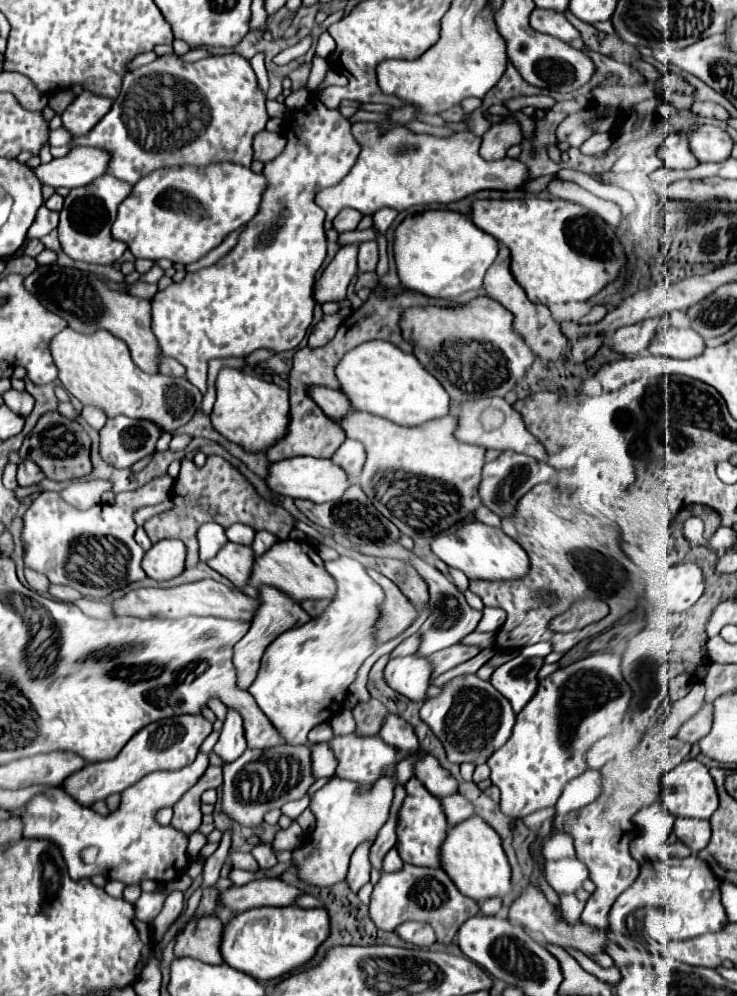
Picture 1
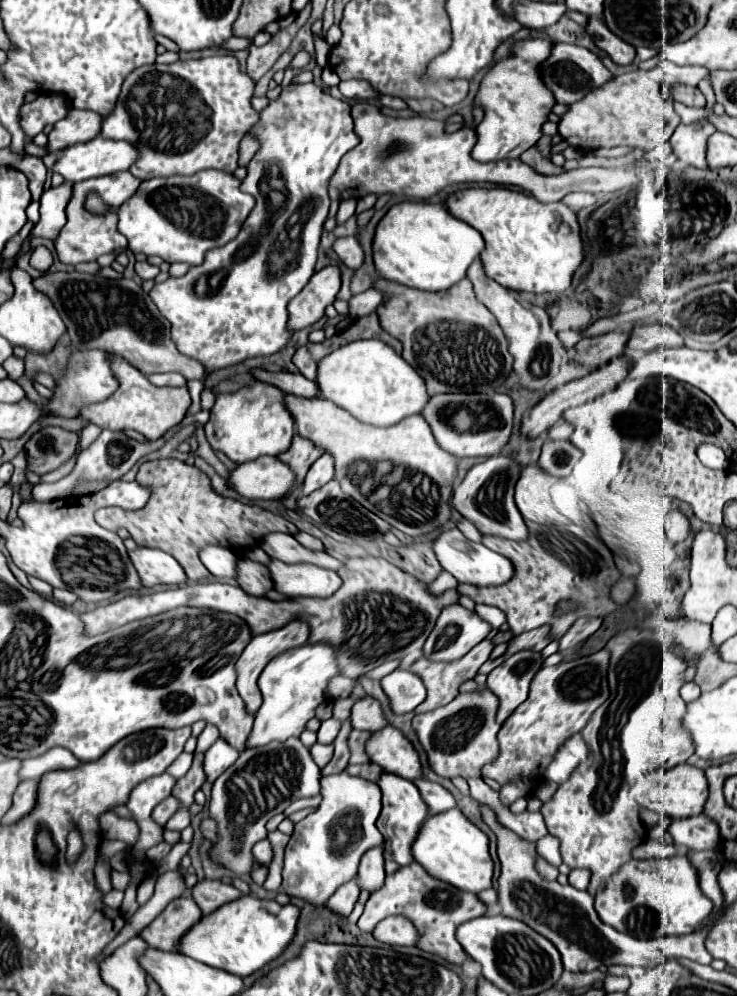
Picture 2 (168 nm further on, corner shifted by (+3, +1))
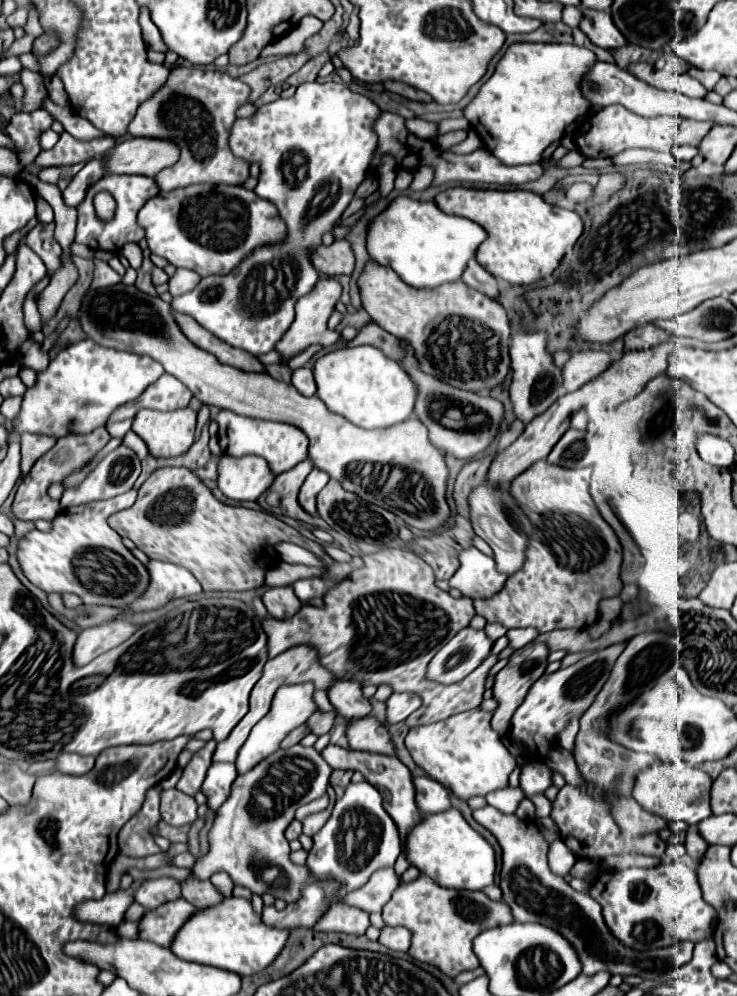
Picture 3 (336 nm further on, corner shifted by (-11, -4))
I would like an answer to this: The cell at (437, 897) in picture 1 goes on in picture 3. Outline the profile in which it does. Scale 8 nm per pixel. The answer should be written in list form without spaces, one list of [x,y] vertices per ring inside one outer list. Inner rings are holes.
[[[425,875],[411,883],[401,883],[395,889],[395,895],[383,907],[383,919],[391,927],[407,927],[411,931],[411,947],[407,953],[413,959],[433,965],[449,977],[479,967],[479,959],[473,953],[473,939],[479,933],[513,923],[507,903],[493,901],[483,891],[457,891],[441,887]]]

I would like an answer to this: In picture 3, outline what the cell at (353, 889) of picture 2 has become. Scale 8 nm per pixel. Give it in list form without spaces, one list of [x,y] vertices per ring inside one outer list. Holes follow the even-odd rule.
[[[335,903],[313,925],[313,931],[339,931],[339,933],[349,933],[349,935],[365,935],[369,925],[371,925],[369,915],[365,911]]]

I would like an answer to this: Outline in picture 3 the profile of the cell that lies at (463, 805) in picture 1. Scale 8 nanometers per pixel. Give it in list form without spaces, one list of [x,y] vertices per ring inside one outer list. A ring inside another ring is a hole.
[[[415,777],[413,785],[415,785],[415,803],[423,815],[441,813],[451,807],[449,791],[441,783],[429,777]]]

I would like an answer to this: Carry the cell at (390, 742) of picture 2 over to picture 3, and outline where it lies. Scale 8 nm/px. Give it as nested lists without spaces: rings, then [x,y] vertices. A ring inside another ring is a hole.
[[[373,715],[347,721],[345,735],[347,735],[351,749],[395,755],[395,747],[391,743],[387,727],[383,723],[379,723]]]

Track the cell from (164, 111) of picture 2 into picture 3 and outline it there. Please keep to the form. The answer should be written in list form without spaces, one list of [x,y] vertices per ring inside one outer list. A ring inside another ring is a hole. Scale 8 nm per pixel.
[[[183,69],[171,71],[167,83],[141,107],[135,119],[129,123],[129,135],[133,137],[161,137],[171,139],[181,147],[181,159],[173,167],[155,175],[161,191],[173,191],[187,185],[211,183],[211,185],[241,185],[249,177],[249,163],[233,157],[227,147],[227,135],[235,121],[235,111],[247,103],[249,87],[235,77],[215,69]]]

